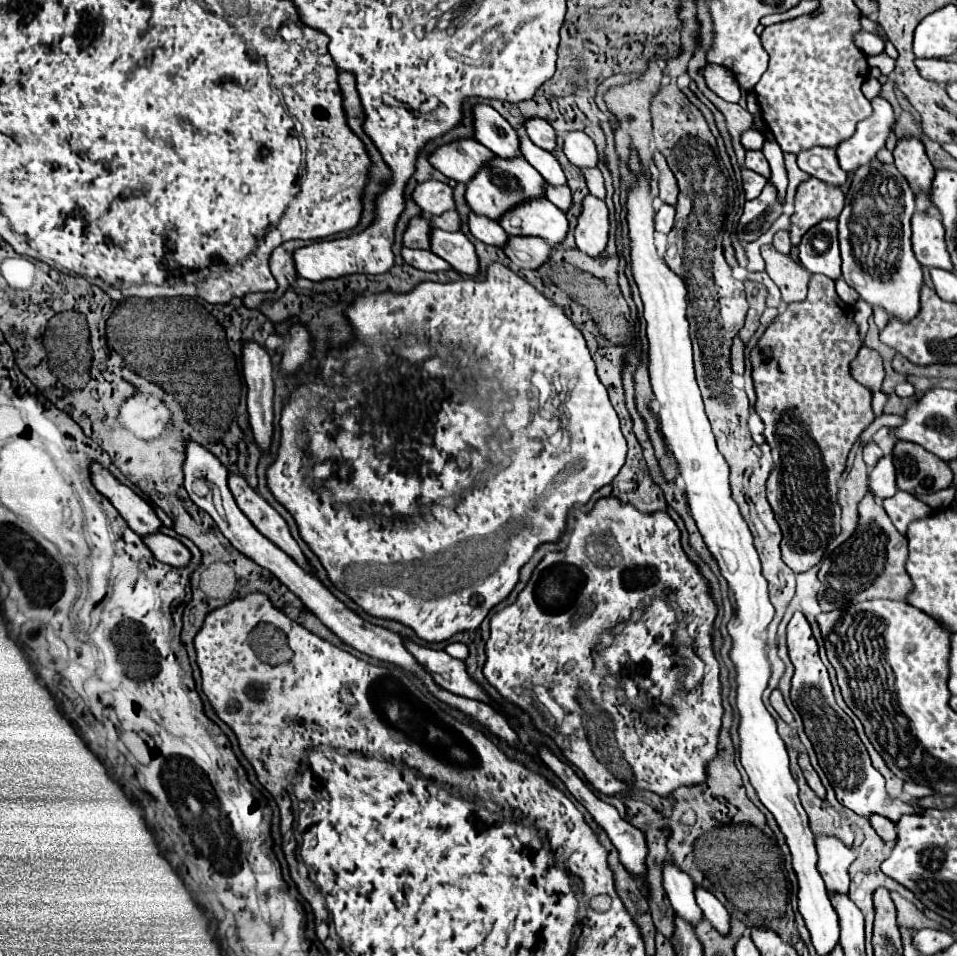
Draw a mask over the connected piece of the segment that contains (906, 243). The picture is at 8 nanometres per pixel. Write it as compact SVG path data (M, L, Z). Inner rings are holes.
M871 160L853 172L851 188L845 196L845 208L837 216L839 248L843 260L843 280L871 306L885 308L899 320L911 320L919 312L919 290L923 286L921 264L911 250L911 216L915 212L915 194L905 176L893 164Z

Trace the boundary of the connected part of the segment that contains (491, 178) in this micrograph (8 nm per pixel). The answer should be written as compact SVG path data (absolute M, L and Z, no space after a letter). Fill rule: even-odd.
M495 156L489 164L483 164L479 168L473 180L465 184L465 200L475 214L483 214L491 220L499 220L499 216L503 216L507 210L511 210L519 202L545 196L543 184L545 184L543 176L535 172L525 158L517 156L517 160L499 160L499 156Z

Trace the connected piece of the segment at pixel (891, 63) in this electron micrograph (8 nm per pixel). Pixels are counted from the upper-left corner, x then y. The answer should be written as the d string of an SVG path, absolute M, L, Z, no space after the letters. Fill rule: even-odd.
M881 52L881 54L877 54L877 56L867 56L867 64L879 68L885 76L889 76L889 74L893 72L893 68L895 68L895 60L889 58L885 52Z

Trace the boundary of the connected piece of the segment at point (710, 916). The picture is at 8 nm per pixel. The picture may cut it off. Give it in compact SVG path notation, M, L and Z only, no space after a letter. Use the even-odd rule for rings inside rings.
M695 884L695 900L697 906L701 908L703 916L721 932L727 934L729 932L729 914L725 910L725 906L701 884Z

